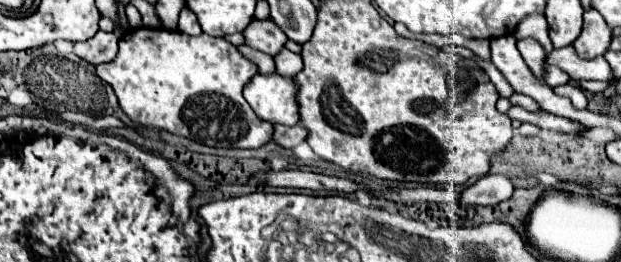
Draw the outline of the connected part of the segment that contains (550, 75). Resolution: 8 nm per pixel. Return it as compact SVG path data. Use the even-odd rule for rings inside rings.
M547 63L547 69L545 69L545 83L549 85L549 87L555 87L555 85L565 85L565 83L569 83L569 75L563 71L563 69L559 69L559 67L555 67L555 65L549 65Z

